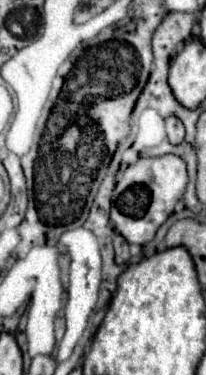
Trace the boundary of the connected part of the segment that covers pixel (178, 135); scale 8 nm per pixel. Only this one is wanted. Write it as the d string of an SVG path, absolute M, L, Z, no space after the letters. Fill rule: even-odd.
M166 118L166 132L172 144L180 144L184 140L184 124L180 122L180 118Z

